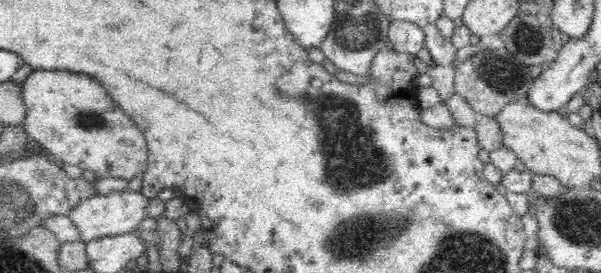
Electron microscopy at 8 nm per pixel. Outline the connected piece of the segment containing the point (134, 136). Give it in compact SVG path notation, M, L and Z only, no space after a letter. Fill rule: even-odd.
M34 70L23 82L23 100L27 107L27 116L24 120L24 130L26 134L35 141L42 149L49 153L49 157L54 160L59 160L64 165L73 164L83 170L94 171L97 178L114 178L114 179L130 179L133 180L136 175L143 173L147 168L148 150L147 141L144 134L140 129L136 127L136 124L120 107L116 101L112 101L112 98L106 93L106 88L102 87L100 83L97 83L94 79L90 79L88 75L84 73L68 73L64 71L42 71Z

